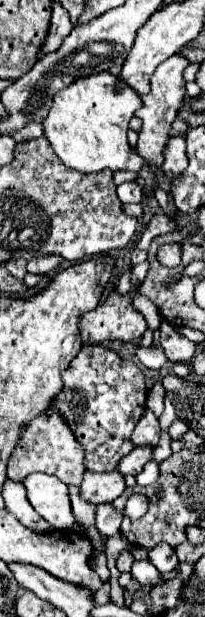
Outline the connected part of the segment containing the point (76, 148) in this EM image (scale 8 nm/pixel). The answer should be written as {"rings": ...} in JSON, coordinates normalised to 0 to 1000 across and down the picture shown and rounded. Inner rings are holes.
{"rings":[[[517,115],[380,128],[380,135],[273,151],[205,206],[263,248],[341,274],[380,274],[390,280],[468,280],[498,274],[683,280],[712,261],[663,251],[624,232],[624,199],[683,170],[683,154],[624,144],[585,125]]]}

